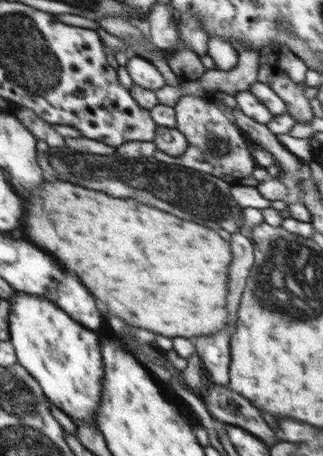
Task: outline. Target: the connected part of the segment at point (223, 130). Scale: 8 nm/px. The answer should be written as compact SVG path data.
M183 95L173 107L177 118L176 128L186 137L188 148L183 155L171 161L186 168L217 176L231 185L239 184L242 178L252 176L252 170L257 164L250 147L242 138L241 128L224 115L221 106L215 105L204 97Z

